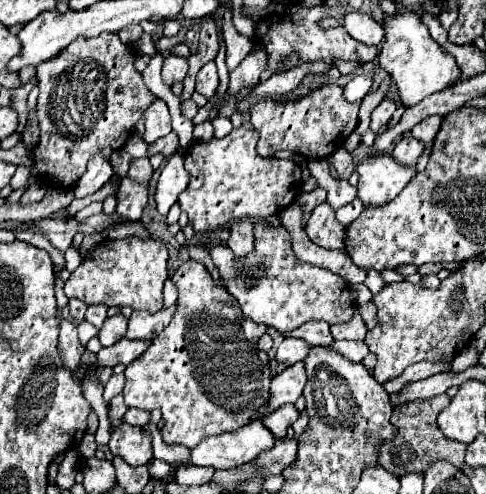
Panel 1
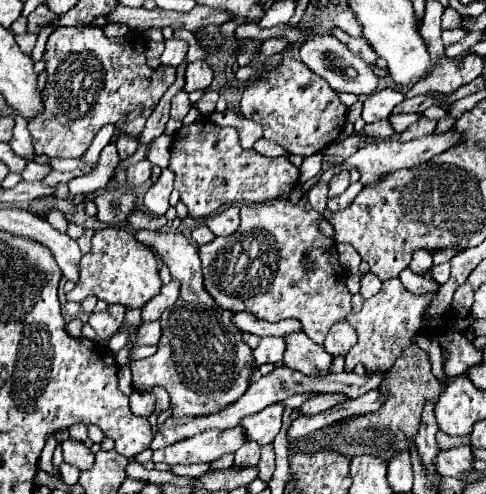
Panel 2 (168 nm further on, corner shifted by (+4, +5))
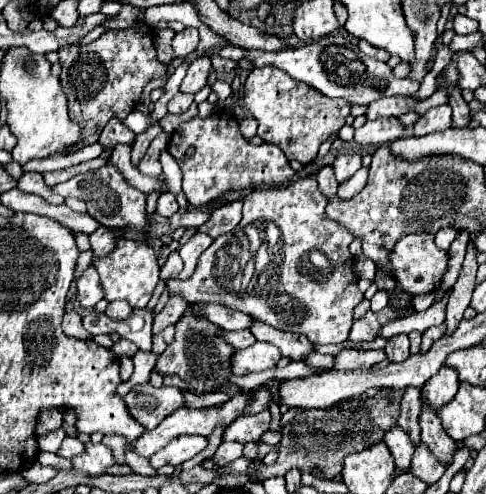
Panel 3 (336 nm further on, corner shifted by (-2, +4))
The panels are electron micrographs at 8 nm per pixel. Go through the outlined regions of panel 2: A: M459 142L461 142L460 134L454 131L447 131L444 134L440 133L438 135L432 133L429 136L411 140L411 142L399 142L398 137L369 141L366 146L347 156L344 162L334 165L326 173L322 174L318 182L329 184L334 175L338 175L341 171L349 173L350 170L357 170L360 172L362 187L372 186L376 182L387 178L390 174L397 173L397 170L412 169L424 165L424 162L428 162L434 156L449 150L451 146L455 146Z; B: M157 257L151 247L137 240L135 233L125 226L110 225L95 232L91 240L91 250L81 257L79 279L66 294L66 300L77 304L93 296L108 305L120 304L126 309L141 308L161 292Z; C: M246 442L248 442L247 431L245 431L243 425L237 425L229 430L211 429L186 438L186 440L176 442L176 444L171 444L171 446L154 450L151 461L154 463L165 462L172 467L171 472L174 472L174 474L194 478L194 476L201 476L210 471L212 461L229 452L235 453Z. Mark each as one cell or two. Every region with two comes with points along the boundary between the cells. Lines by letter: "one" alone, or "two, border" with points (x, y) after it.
A: one
B: one
C: two, border (209, 463), (207, 461), (187, 464), (175, 463), (171, 466)

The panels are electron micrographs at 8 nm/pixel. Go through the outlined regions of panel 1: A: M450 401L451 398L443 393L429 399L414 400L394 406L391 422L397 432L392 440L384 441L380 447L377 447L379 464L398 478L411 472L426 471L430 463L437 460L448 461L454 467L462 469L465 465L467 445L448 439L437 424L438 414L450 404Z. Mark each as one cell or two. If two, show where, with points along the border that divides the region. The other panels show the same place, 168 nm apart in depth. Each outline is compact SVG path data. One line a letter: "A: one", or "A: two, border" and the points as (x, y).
A: one

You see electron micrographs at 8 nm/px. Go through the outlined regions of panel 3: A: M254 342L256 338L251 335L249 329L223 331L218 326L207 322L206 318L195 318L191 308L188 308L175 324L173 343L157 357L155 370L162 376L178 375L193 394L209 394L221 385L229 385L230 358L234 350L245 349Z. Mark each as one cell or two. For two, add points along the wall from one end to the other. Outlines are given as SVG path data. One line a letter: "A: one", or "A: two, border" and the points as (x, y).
A: two, border (220, 329), (216, 333), (235, 349)

